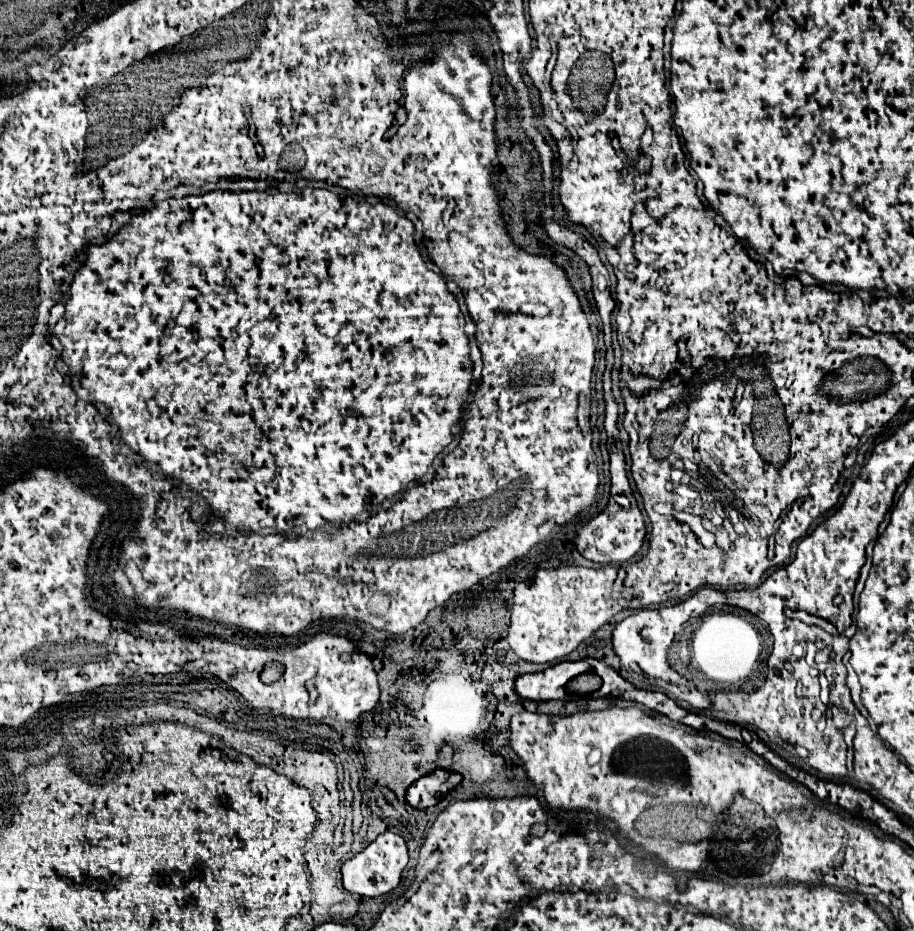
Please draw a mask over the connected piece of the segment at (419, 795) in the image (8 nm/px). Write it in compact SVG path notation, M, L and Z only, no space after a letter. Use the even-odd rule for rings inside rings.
M433 770L407 788L407 802L417 810L425 810L439 804L459 782L461 774L457 772Z

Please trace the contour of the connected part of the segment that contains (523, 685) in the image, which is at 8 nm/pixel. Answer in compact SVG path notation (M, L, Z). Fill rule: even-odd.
M567 662L549 666L545 672L515 678L515 694L523 700L567 700Z

